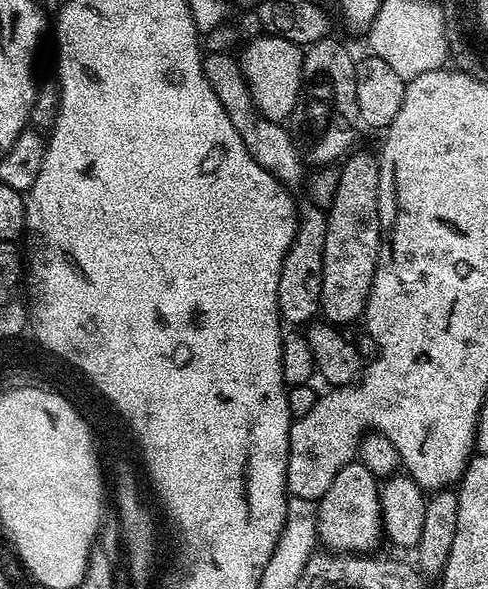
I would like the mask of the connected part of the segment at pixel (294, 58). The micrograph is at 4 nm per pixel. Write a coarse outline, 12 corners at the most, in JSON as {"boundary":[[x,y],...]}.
{"boundary":[[265,35],[243,46],[252,102],[283,122],[297,112],[305,50]]}

